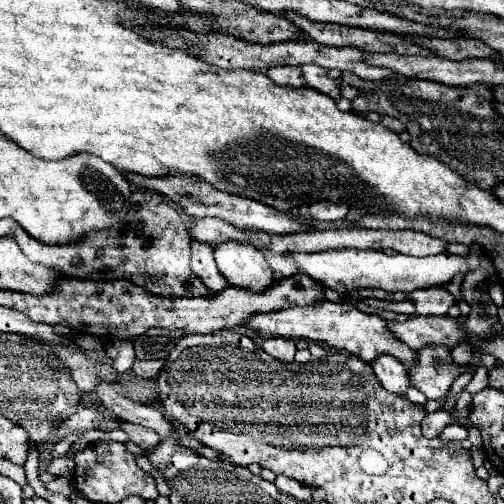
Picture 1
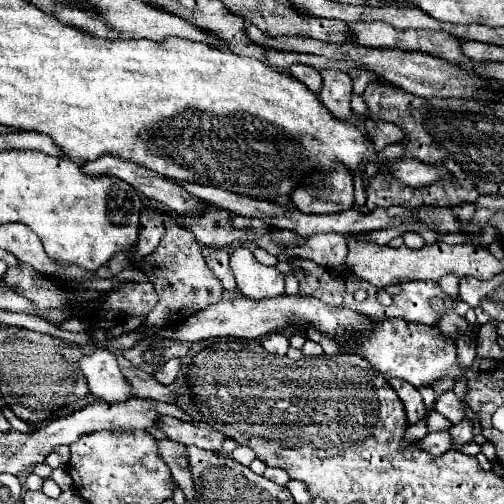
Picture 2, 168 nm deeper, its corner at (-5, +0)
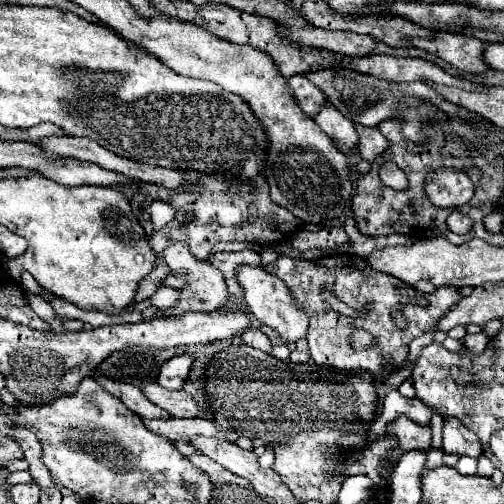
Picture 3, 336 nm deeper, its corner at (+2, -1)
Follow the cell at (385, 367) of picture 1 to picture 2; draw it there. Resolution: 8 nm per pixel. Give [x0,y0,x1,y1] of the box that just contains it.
[389,379,427,425]

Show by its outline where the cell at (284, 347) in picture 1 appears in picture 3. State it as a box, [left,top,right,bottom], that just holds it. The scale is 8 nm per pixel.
[242,328,272,352]

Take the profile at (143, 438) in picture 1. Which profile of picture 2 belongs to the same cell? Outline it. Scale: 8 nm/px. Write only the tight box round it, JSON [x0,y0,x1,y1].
[159,439,197,501]

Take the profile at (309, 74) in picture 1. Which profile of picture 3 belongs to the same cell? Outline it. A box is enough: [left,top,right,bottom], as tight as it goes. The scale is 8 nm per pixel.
[314,98,358,152]

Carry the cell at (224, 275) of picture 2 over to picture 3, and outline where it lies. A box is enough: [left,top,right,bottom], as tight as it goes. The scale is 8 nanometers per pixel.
[208,250,260,298]

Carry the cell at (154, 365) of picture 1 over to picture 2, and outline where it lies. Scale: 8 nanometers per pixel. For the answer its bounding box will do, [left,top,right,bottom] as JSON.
[157,359,181,385]

